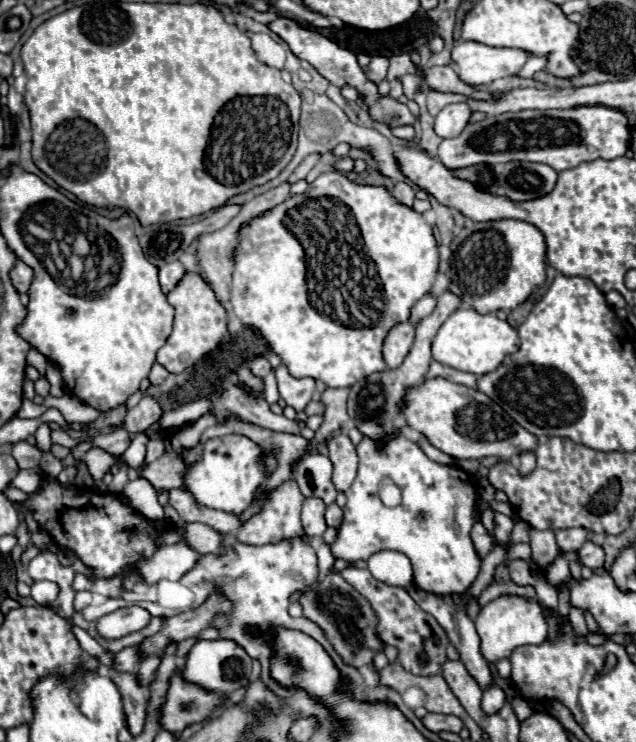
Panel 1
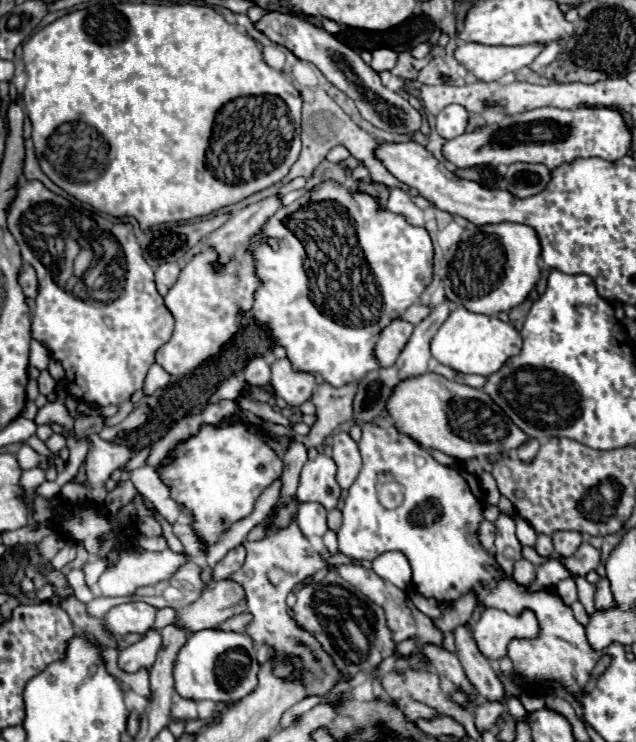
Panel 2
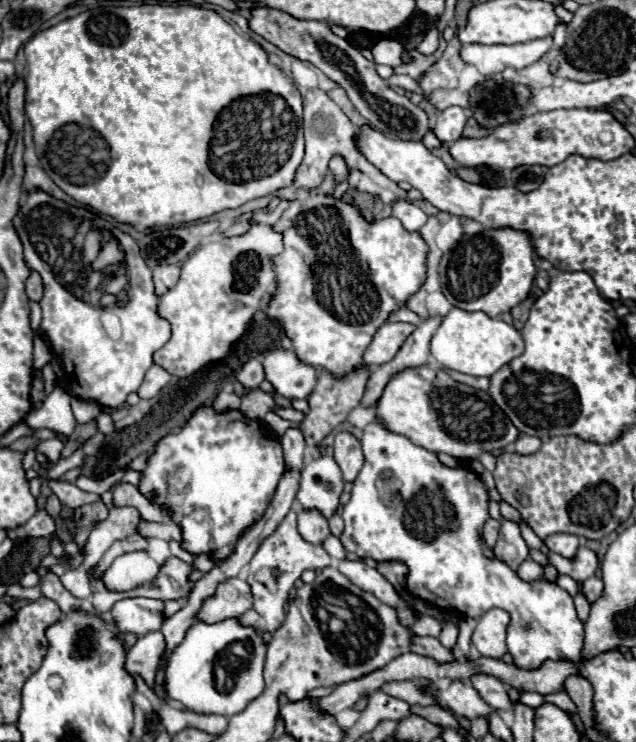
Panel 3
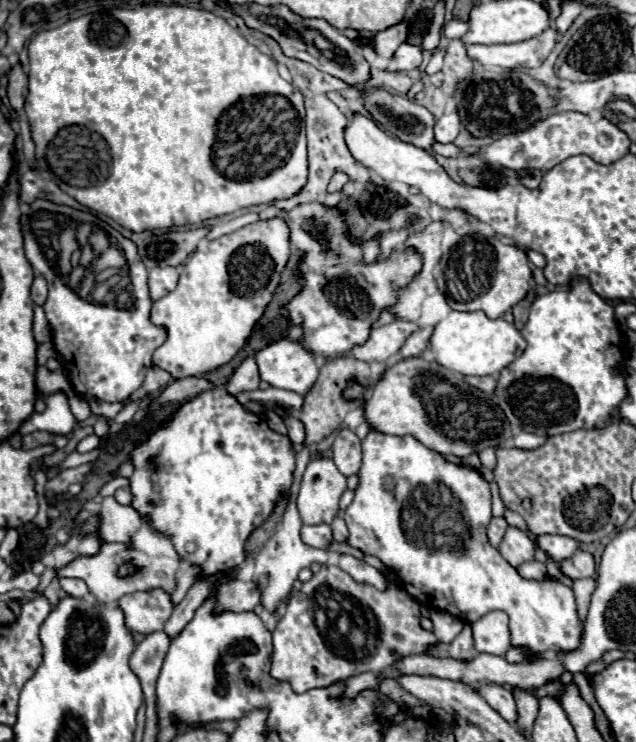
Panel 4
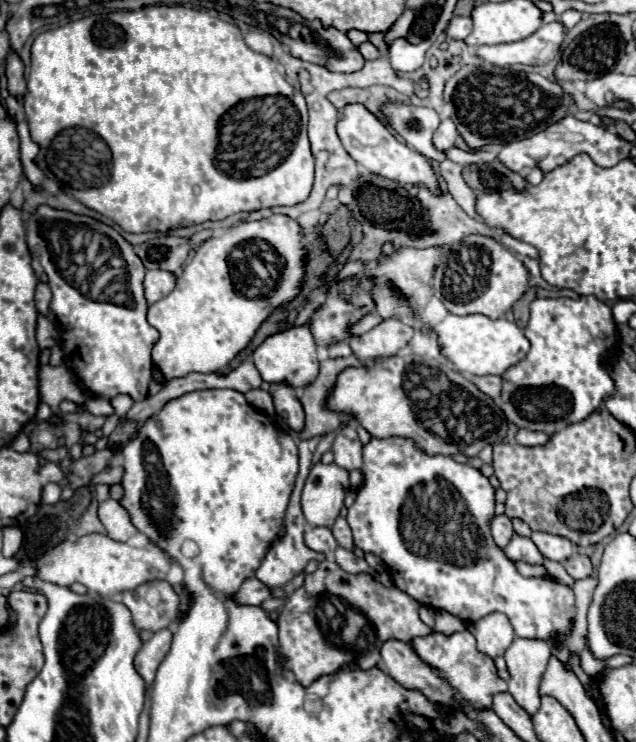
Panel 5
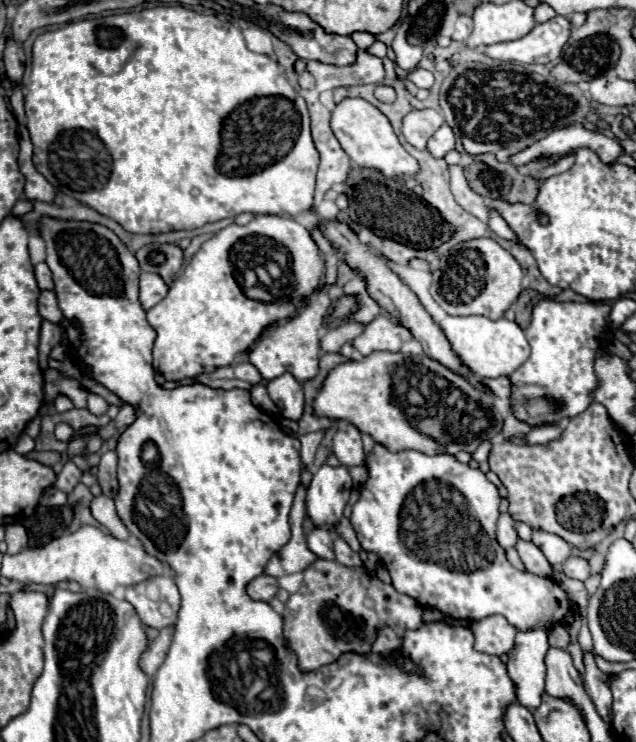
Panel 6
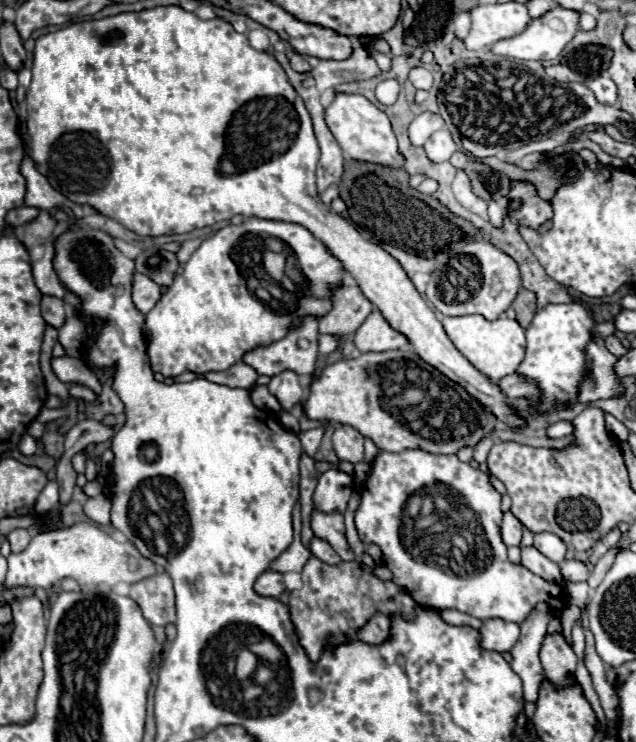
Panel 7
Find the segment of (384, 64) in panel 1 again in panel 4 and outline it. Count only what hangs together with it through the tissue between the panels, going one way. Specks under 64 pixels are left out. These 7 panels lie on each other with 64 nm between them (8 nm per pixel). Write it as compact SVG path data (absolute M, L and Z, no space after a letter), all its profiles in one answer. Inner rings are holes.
M402 20L400 24L396 24L384 32L378 32L374 38L376 54L384 56L384 58L392 58L394 52L398 50L398 46L406 40L406 28L408 28L408 20Z

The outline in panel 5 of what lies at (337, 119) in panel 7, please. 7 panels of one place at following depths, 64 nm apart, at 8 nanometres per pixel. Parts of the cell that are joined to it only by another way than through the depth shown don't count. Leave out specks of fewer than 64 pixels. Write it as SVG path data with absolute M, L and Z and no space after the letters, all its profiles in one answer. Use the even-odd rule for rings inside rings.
M350 104L340 112L340 124L338 124L338 136L346 148L346 152L368 172L378 174L382 178L394 180L398 184L422 184L432 194L440 194L440 182L438 174L432 170L426 156L416 152L414 148L408 148L406 144L398 142L394 134L388 130L388 126L378 120L372 112L368 112L362 104Z

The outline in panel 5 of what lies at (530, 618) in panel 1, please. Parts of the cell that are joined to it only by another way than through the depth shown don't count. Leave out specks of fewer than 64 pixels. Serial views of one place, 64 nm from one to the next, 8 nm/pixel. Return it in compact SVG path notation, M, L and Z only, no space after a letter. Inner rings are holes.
M492 612L472 624L468 630L478 642L478 650L490 658L502 656L514 640L514 630L502 612Z

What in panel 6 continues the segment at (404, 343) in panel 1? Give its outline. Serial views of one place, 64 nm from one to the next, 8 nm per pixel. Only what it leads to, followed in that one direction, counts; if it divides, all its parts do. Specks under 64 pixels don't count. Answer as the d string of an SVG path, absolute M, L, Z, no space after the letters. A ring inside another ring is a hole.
M378 316L372 320L366 330L352 340L352 346L362 354L368 356L370 352L376 350L386 350L386 352L398 352L404 342L412 338L410 330L404 328L402 324L390 320L388 316Z

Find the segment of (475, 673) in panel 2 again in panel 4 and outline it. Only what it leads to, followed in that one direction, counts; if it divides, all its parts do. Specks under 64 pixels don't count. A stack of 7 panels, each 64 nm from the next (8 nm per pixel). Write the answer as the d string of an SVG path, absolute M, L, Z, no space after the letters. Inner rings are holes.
M480 684L478 692L484 696L484 700L488 700L488 704L496 712L500 712L500 716L504 716L504 720L508 720L510 724L512 720L516 720L516 702L510 690L498 684Z

